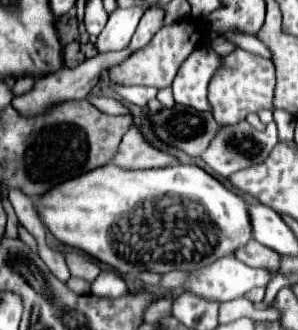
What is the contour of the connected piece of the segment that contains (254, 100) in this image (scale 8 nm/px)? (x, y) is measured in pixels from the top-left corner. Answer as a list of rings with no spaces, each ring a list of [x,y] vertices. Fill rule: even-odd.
[[[236,48],[230,56],[234,56],[234,70],[222,70],[212,76],[208,84],[208,102],[212,104],[212,114],[218,124],[228,126],[244,120],[250,112],[258,112],[262,108],[272,110],[274,98],[274,64],[266,58],[254,56],[242,48]]]

